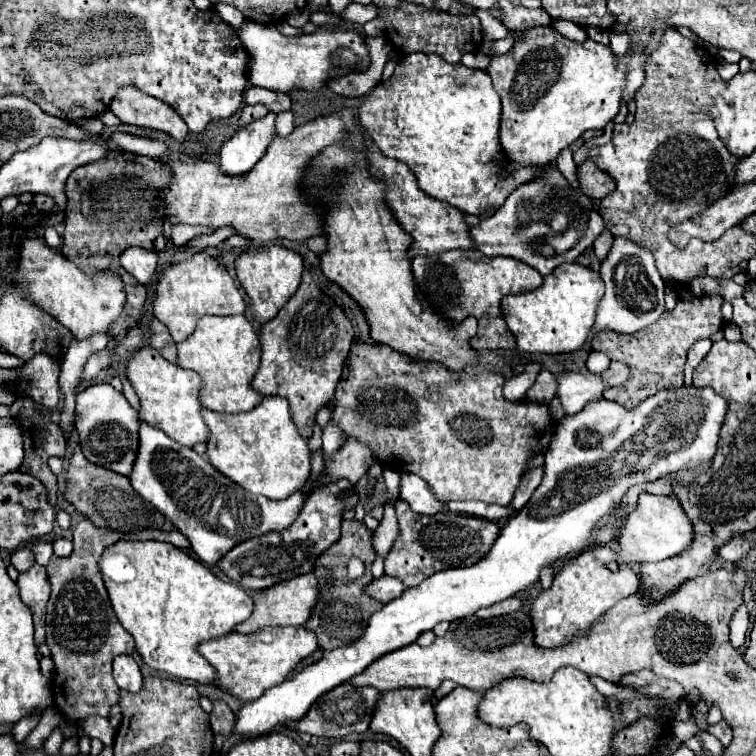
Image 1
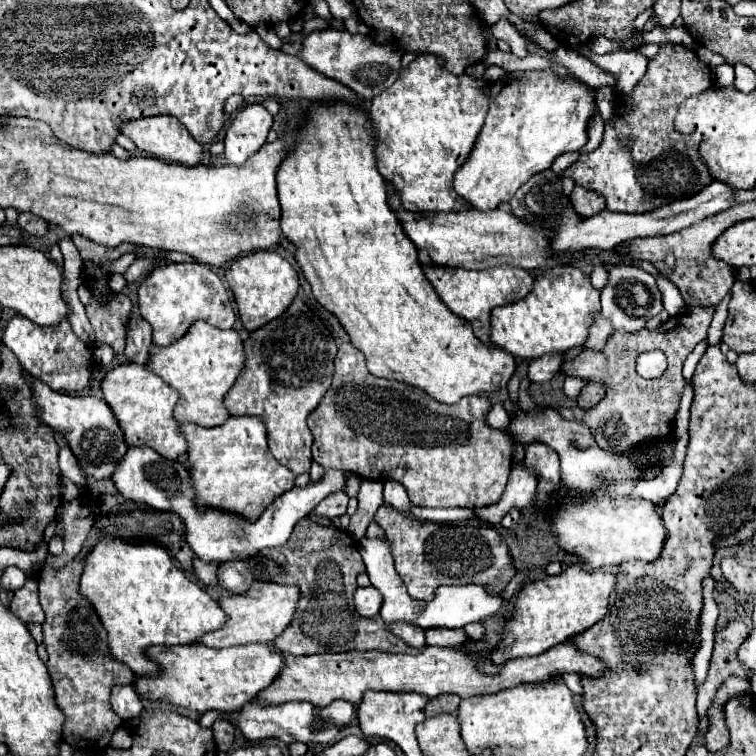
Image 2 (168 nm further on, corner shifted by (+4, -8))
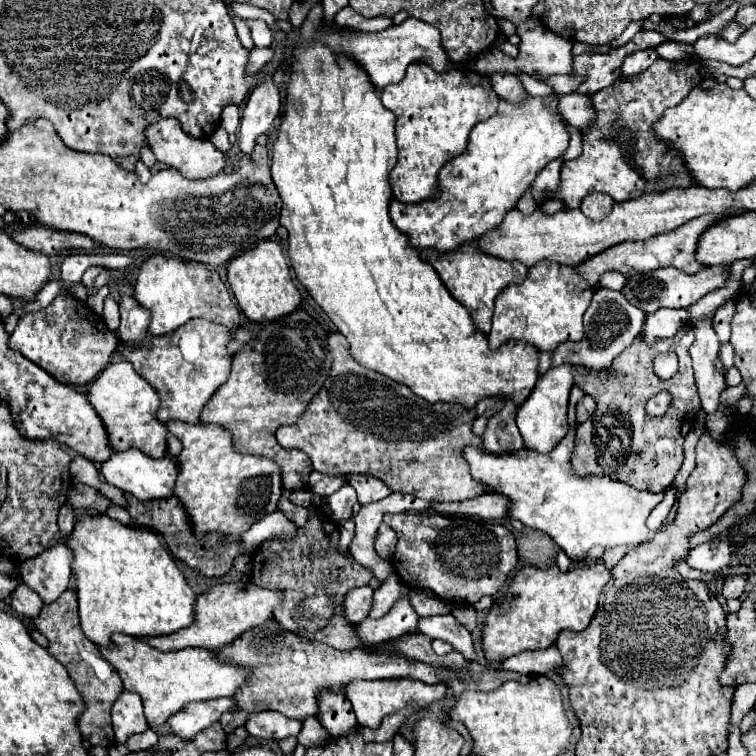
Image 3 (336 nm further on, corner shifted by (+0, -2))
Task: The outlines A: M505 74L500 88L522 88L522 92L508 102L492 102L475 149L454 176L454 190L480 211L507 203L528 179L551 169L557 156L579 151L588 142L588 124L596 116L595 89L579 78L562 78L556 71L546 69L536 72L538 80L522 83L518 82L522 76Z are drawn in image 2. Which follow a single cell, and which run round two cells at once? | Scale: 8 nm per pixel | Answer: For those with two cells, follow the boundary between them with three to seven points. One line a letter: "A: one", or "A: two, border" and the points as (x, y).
A: one

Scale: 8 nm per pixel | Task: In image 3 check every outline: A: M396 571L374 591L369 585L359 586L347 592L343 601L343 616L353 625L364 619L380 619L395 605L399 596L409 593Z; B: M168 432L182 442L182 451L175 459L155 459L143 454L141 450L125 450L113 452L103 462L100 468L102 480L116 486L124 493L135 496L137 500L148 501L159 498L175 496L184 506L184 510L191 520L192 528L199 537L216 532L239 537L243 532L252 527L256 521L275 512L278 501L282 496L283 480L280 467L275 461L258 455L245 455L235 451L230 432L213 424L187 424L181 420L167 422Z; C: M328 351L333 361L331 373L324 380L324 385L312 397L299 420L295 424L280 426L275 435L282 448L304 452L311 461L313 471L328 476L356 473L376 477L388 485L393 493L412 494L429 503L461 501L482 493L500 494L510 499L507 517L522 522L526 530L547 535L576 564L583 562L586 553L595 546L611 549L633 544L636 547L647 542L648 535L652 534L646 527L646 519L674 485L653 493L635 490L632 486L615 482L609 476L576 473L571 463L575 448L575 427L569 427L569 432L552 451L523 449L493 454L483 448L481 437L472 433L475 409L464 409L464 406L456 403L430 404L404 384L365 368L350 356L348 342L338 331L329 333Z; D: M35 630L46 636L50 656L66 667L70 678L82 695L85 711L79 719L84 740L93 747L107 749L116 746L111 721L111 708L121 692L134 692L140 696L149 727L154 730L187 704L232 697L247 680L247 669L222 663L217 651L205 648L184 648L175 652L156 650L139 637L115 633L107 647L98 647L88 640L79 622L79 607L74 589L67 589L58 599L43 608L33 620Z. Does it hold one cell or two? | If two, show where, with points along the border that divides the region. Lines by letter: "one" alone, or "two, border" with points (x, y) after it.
A: two, border (373, 591), (372, 603), (367, 614), (368, 617)
B: two, border (175, 459), (177, 474), (173, 483), (173, 495)
C: two, border (482, 447), (465, 446), (461, 450), (461, 456), (467, 464), (469, 473), (485, 492)
D: two, border (99, 647), (101, 655), (119, 676), (123, 690)

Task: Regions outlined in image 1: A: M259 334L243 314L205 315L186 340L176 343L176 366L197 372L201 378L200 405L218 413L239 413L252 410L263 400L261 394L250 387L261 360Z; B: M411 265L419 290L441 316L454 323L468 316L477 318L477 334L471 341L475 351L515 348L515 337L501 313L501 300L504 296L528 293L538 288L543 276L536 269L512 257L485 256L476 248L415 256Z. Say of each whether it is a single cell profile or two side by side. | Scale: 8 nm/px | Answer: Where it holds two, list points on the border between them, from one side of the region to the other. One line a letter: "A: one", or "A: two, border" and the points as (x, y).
A: one
B: one

